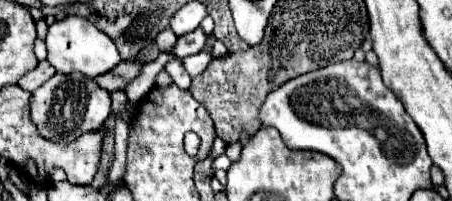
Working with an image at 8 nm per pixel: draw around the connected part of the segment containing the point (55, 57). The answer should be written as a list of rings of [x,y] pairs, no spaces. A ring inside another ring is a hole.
[[[66,16],[64,20],[54,22],[48,28],[46,46],[48,46],[48,62],[60,74],[82,72],[84,76],[98,76],[112,70],[120,62],[114,42],[102,30],[98,30],[90,20],[82,16]]]

